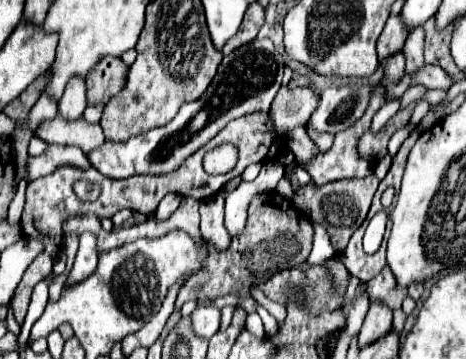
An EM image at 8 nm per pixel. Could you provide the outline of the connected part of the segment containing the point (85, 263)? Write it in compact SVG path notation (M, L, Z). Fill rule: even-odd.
M83 232L81 234L81 244L79 244L79 252L75 258L75 266L69 274L67 284L73 284L77 280L87 278L89 274L93 274L93 270L97 268L97 236L93 232Z

